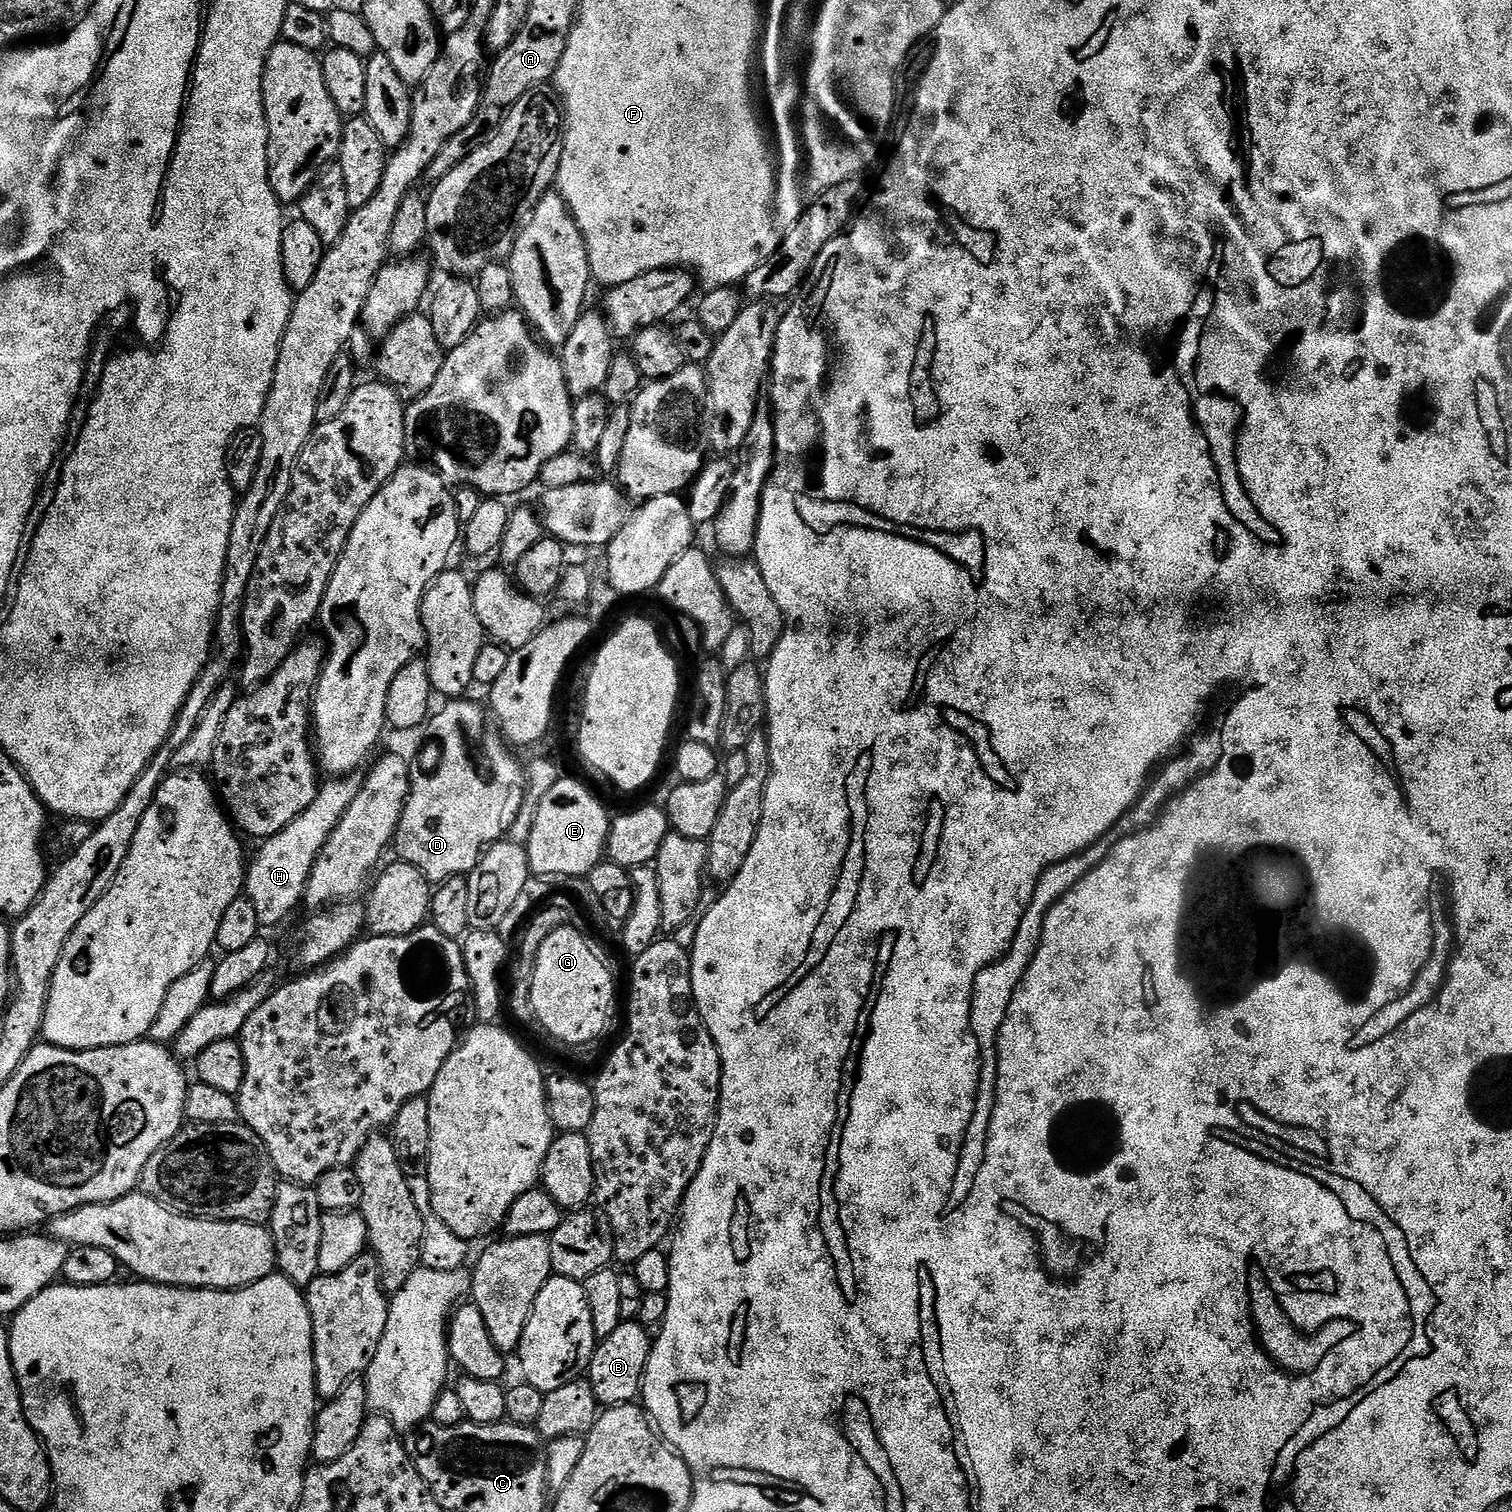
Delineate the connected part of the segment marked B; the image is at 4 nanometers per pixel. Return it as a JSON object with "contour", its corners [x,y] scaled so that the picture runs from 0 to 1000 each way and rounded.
{"contour":[[[421,873],[411,874],[406,882],[395,888],[388,908],[388,912],[394,923],[395,929],[405,931],[409,929],[419,928],[423,923],[423,917],[426,915],[426,907],[432,888],[429,879]]]}

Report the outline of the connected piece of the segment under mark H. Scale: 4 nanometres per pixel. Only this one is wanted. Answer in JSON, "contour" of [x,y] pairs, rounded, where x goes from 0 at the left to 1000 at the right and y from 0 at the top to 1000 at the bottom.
{"contour":[[[237,512],[216,517],[212,519],[208,530],[194,544],[173,558],[174,559],[163,573],[161,590],[164,595],[168,597],[171,610],[174,614],[177,615],[188,609],[196,598],[197,599],[200,596],[201,587],[213,560],[237,526],[239,519],[240,514]]]}

